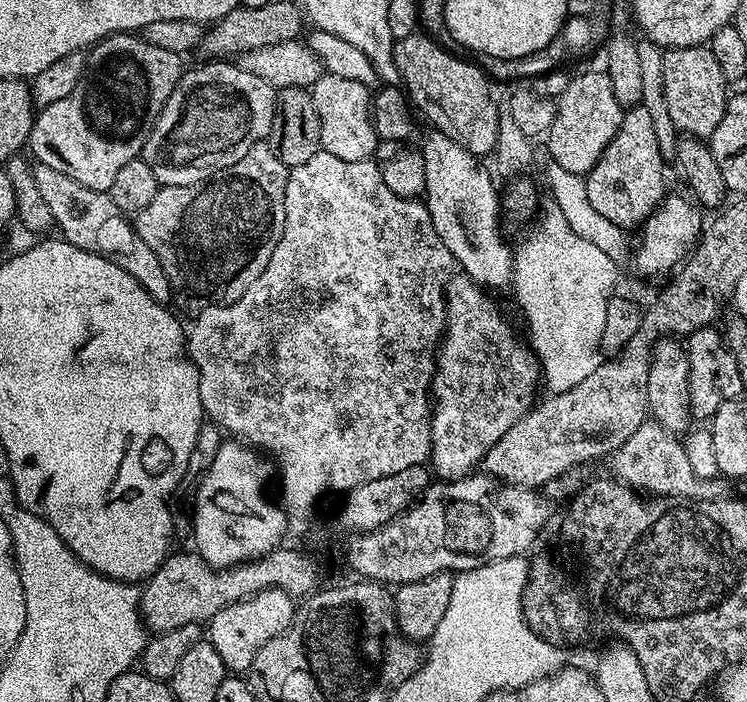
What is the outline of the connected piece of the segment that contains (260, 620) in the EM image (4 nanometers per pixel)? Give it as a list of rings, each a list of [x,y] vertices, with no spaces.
[[[267,588],[245,600],[226,606],[226,610],[218,610],[214,618],[207,621],[206,640],[218,650],[225,669],[232,674],[247,673],[254,662],[254,654],[270,642],[278,634],[282,634],[292,624],[298,607],[297,601],[289,594],[277,588]]]

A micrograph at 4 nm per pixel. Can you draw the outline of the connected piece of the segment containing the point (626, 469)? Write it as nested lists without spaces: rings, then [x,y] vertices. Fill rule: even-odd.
[[[645,422],[618,446],[618,450],[610,457],[612,463],[611,475],[619,483],[635,488],[637,492],[651,494],[656,498],[686,498],[682,496],[696,496],[697,501],[714,500],[721,495],[725,481],[700,480],[688,452],[679,444],[677,437],[667,432],[662,425],[655,422]]]

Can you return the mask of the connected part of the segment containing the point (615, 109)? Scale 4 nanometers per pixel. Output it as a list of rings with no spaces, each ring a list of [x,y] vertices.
[[[607,71],[573,75],[566,90],[556,100],[556,117],[546,134],[551,163],[587,177],[588,172],[594,170],[598,158],[602,158],[606,146],[610,146],[614,134],[618,134],[625,111],[618,98],[614,98],[614,86],[610,86]]]

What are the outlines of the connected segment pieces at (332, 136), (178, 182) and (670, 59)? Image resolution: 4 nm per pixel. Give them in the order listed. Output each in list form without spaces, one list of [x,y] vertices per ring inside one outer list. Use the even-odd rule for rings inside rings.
[[[322,74],[318,82],[314,82],[310,89],[311,96],[321,124],[320,147],[325,152],[334,154],[334,158],[342,158],[346,162],[371,160],[376,155],[377,135],[372,121],[372,97],[369,85],[354,82],[351,78],[338,78],[338,74]]]
[[[204,62],[201,68],[192,68],[181,75],[180,80],[174,86],[174,90],[170,94],[170,98],[166,98],[166,106],[162,106],[162,114],[158,114],[158,118],[154,122],[151,134],[146,138],[142,158],[146,162],[146,166],[150,166],[150,170],[154,170],[154,178],[158,178],[161,186],[190,186],[197,184],[203,180],[207,180],[210,176],[226,170],[230,166],[234,166],[234,162],[238,162],[242,158],[246,158],[246,154],[255,144],[267,141],[271,134],[271,126],[274,122],[277,89],[270,87],[266,82],[262,82],[262,78],[258,78],[258,74],[246,74],[246,70],[240,68],[236,62]]]
[[[711,47],[674,48],[663,53],[665,100],[676,131],[707,141],[718,130],[728,105],[730,82],[722,74]]]

